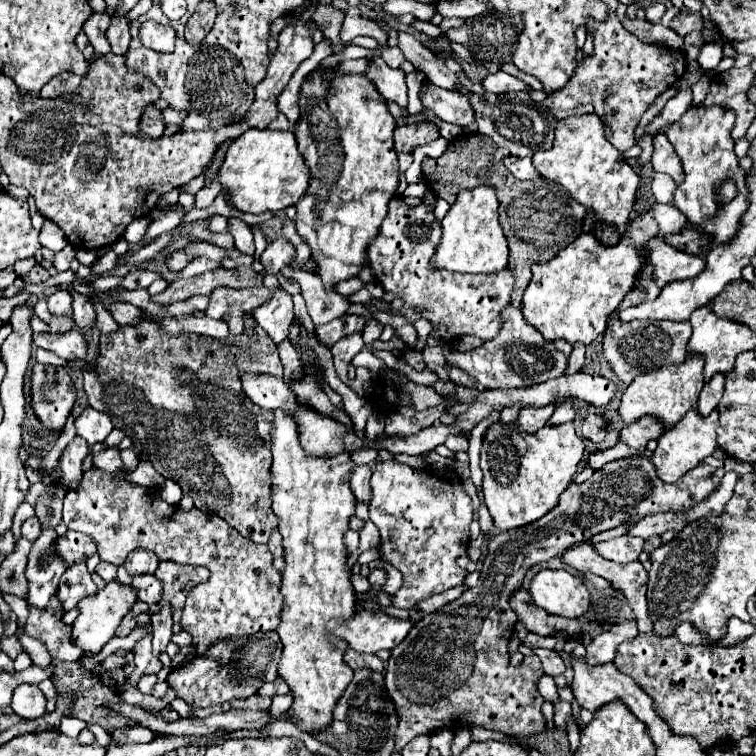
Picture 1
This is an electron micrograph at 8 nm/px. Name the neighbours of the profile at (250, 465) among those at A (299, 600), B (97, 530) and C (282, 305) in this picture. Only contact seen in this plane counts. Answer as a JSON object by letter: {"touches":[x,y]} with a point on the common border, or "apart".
{"A":{"touches":[270,472]},"B":{"touches":[239,531]},"C":{"touches":[267,334]}}

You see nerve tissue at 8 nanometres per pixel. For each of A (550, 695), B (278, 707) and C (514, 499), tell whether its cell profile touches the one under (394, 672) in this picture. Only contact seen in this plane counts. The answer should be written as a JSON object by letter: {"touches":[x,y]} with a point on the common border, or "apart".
{"A":{"touches":[538,688]},"B":"apart","C":{"touches":[539,517]}}

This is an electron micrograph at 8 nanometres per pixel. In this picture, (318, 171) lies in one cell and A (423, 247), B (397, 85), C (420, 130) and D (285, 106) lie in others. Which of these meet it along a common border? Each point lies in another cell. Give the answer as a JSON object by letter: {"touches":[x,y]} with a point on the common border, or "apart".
{"A":{"touches":[380,229]},"B":{"touches":[374,86]},"C":{"touches":[393,140]},"D":{"touches":[298,106]}}

